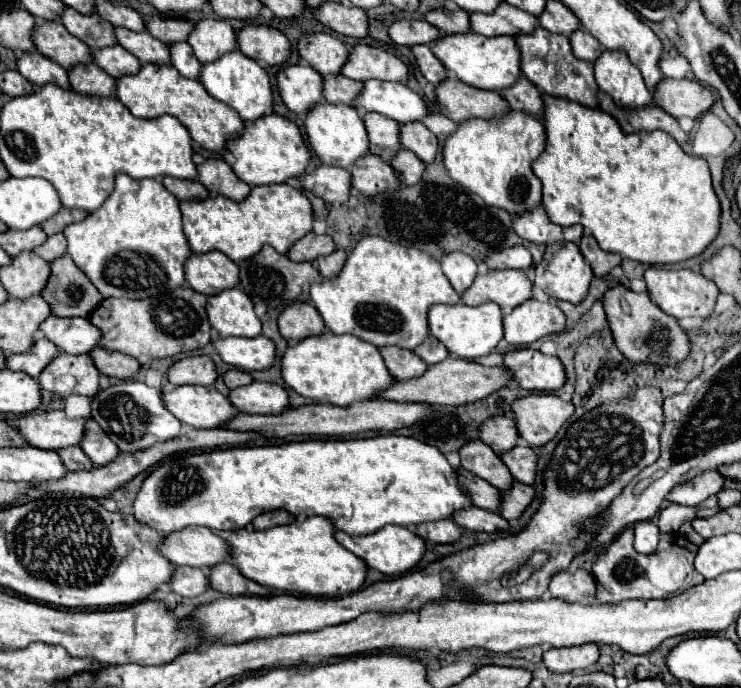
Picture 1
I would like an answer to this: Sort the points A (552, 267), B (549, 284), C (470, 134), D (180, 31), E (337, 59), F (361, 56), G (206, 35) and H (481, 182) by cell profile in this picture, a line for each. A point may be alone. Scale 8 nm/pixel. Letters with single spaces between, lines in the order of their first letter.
A B
C H
D
E
F
G

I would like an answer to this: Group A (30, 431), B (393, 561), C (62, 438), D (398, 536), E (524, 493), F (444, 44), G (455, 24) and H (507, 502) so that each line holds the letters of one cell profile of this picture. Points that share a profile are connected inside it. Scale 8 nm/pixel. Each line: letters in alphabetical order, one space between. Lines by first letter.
A C
B D
E H
F
G

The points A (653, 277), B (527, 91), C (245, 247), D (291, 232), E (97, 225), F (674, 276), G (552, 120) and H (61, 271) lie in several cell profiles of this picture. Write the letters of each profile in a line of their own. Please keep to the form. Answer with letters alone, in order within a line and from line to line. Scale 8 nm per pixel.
A F
B
C D
E
G
H

